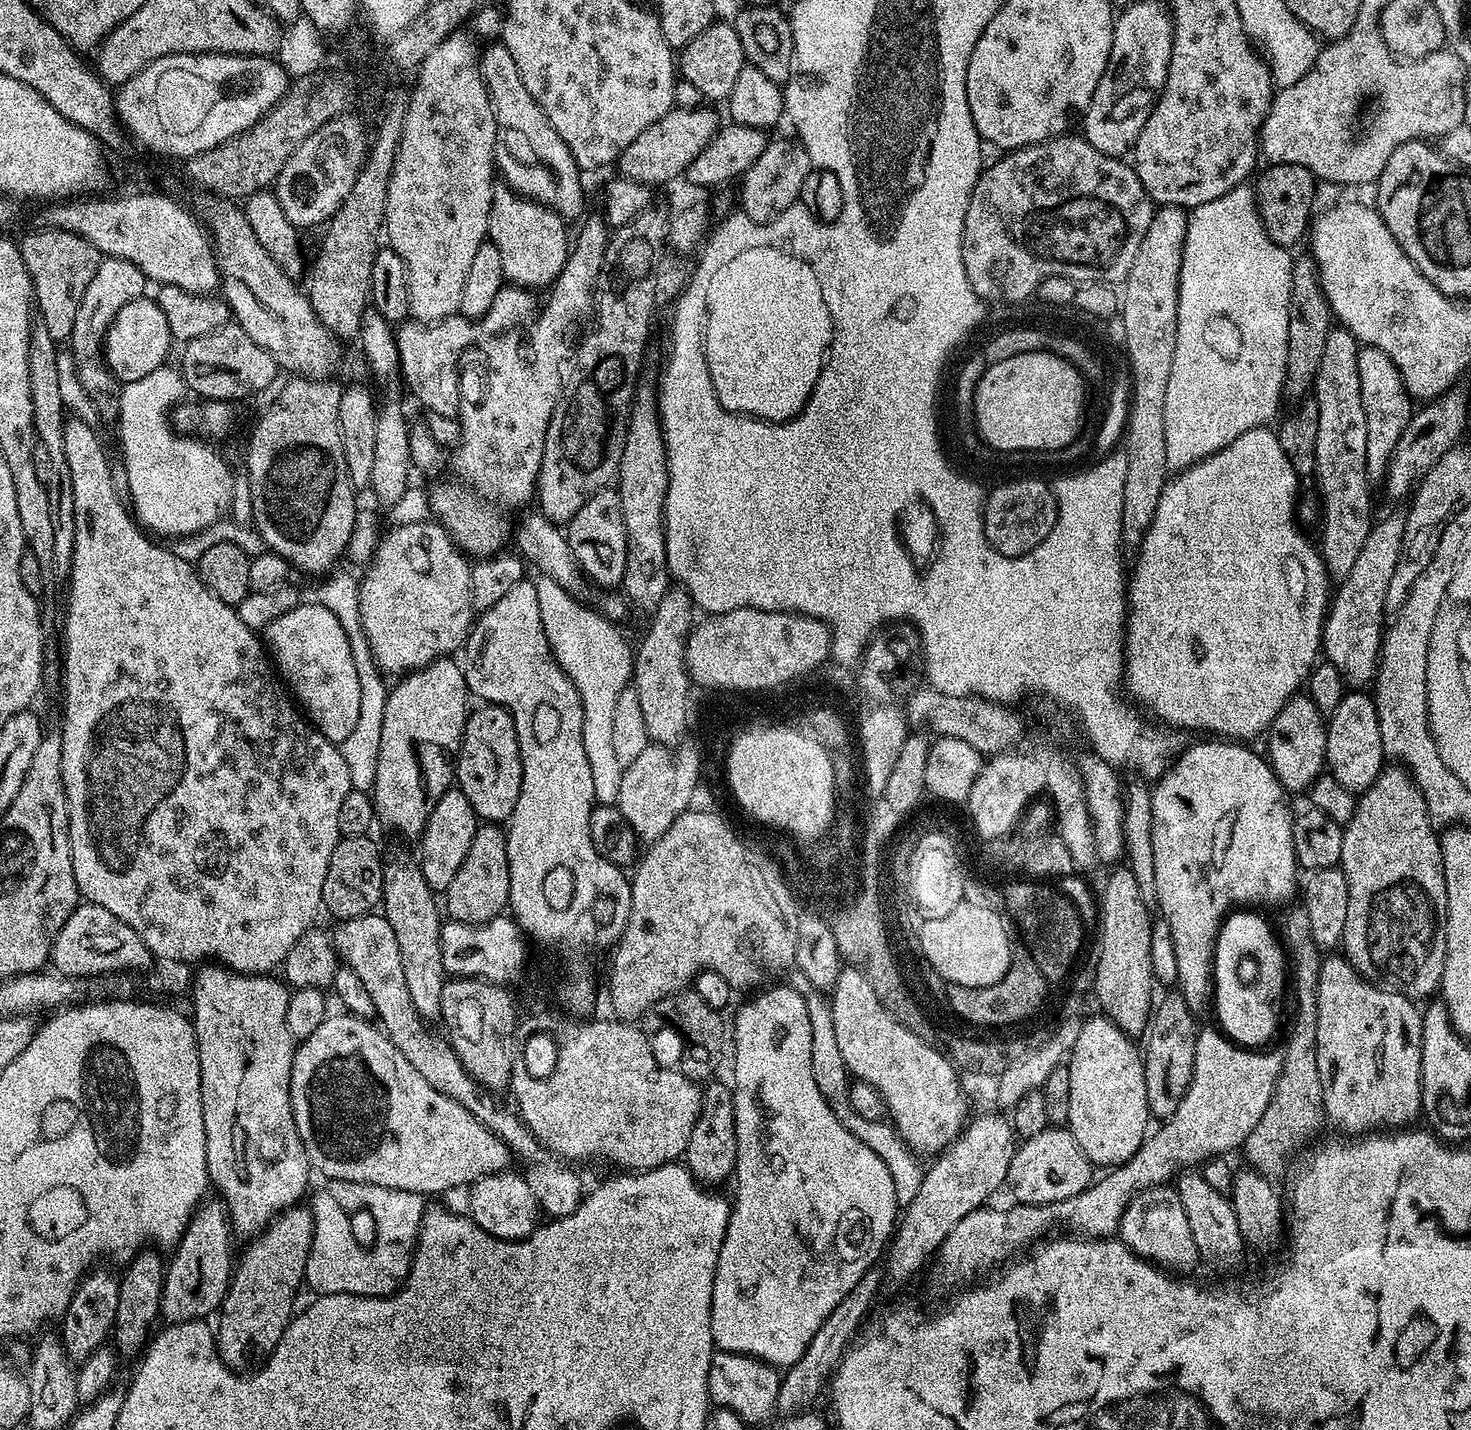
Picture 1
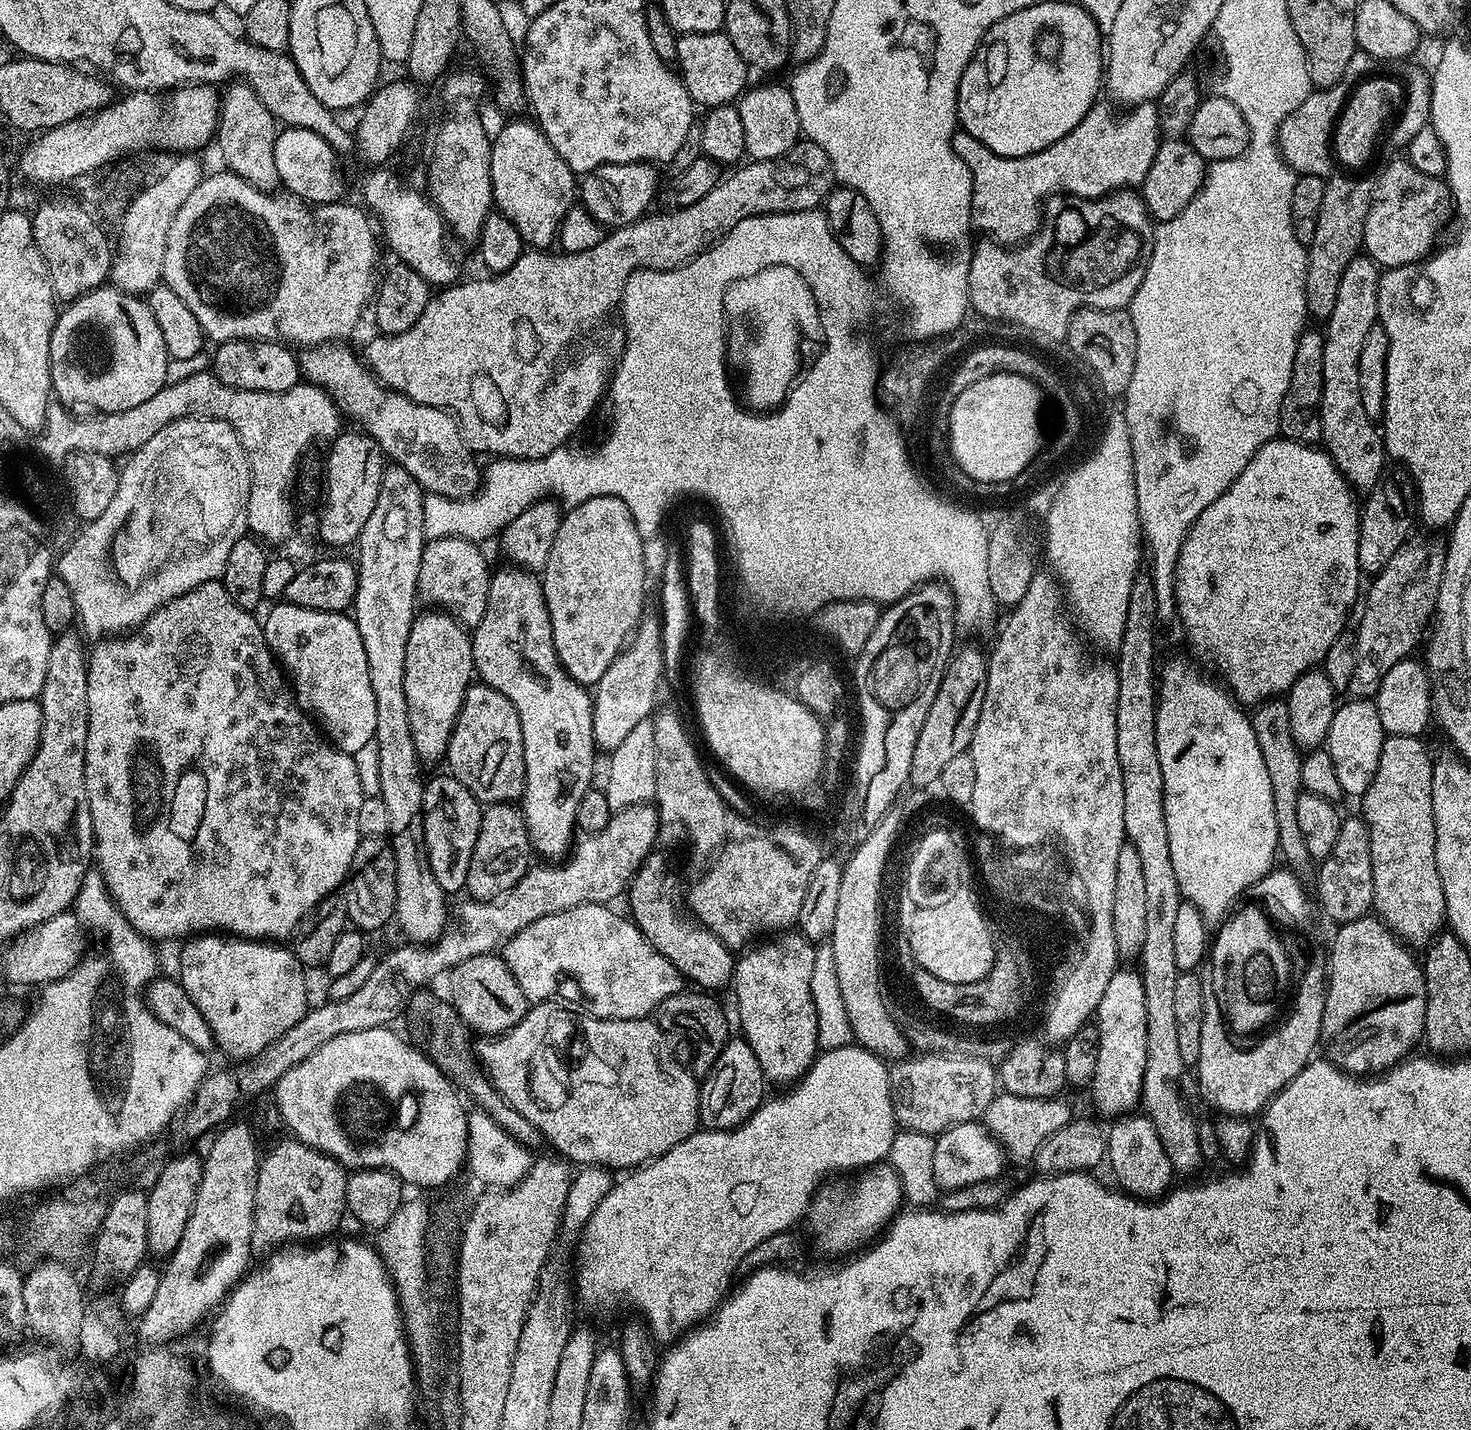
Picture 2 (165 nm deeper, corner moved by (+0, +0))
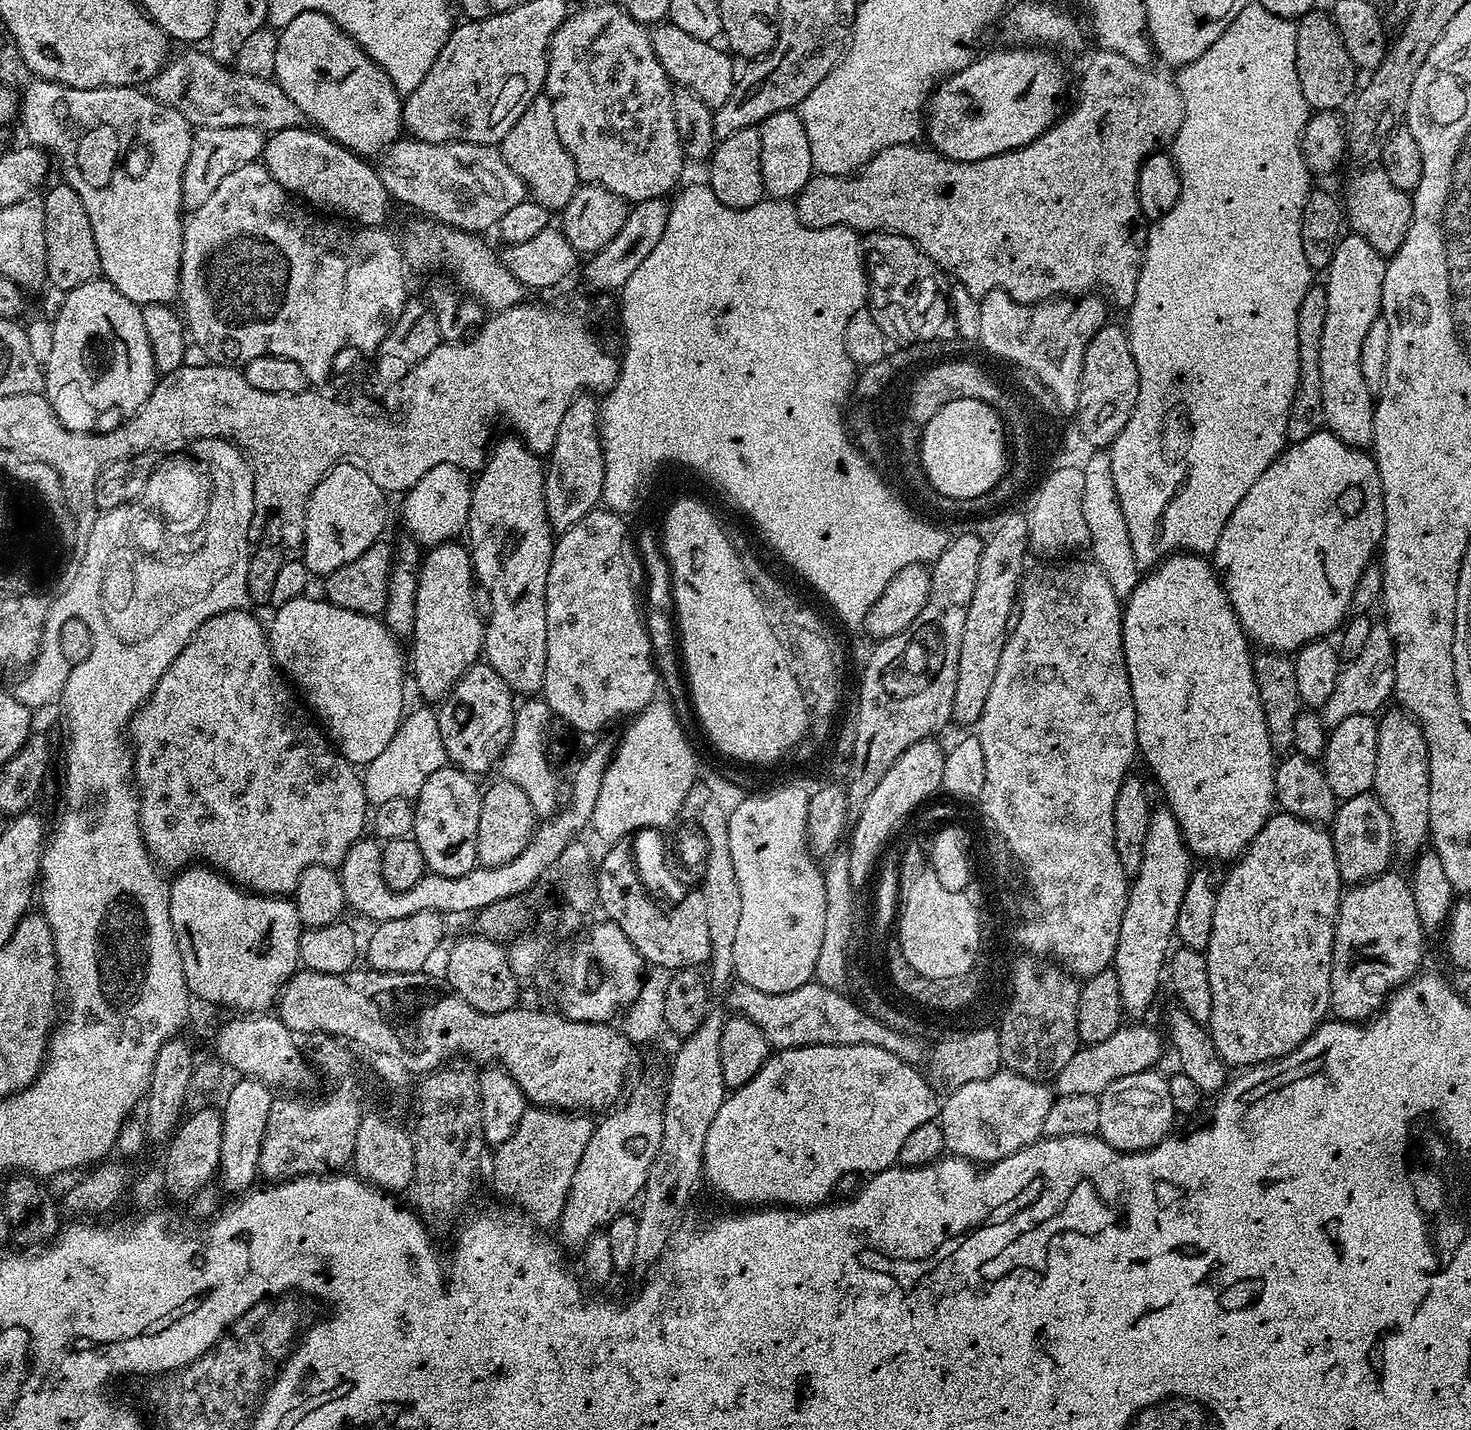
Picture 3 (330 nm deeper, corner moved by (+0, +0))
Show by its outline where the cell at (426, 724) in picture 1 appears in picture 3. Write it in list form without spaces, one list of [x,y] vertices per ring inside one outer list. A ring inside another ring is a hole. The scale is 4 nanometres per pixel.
[[[463,543],[439,544],[423,557],[418,569],[414,614],[410,676],[416,679],[416,688],[424,699],[421,701],[440,702],[471,664],[481,659],[484,650],[486,624],[475,609],[472,557]]]

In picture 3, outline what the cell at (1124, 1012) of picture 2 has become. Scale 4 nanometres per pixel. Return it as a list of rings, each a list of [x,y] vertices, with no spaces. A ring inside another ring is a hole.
[[[1170,810],[1163,811],[1153,811],[1150,818],[1150,830],[1146,834],[1146,850],[1142,854],[1142,866],[1130,880],[1126,910],[1122,914],[1122,930],[1118,930],[1118,950],[1111,962],[1111,967],[1118,978],[1118,990],[1122,998],[1125,1017],[1136,1022],[1145,1019],[1144,1015],[1151,1010],[1152,1003],[1156,1000],[1156,991],[1160,988],[1160,976],[1162,980],[1166,972],[1170,949],[1174,944],[1178,908],[1182,906],[1182,896],[1186,894],[1188,880],[1194,871],[1194,857],[1188,850],[1188,843],[1180,832],[1174,814]]]

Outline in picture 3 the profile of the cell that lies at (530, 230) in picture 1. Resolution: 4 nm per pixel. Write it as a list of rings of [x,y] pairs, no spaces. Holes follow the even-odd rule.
[[[541,94],[522,110],[522,118],[510,126],[510,134],[500,141],[498,149],[506,165],[518,174],[527,188],[527,195],[549,210],[562,210],[574,198],[581,183],[574,162],[558,138],[558,129],[554,126],[554,106],[547,94]]]

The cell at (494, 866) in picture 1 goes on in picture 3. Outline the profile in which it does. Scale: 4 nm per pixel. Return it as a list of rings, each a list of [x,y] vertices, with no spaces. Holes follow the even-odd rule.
[[[497,779],[497,784],[492,784],[487,789],[483,789],[480,797],[480,813],[478,814],[478,861],[485,868],[494,868],[496,866],[506,866],[526,850],[530,838],[536,833],[538,827],[538,817],[531,805],[529,798],[521,787],[516,786],[514,782],[506,779]]]

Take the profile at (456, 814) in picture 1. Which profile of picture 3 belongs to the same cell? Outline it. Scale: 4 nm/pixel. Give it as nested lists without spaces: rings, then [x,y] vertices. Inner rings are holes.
[[[445,766],[430,775],[414,799],[411,839],[422,850],[425,869],[433,876],[462,878],[478,867],[478,814],[481,789],[471,775],[455,766]]]

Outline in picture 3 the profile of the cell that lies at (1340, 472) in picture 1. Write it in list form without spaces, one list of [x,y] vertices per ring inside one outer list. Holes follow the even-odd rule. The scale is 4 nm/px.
[[[1344,234],[1336,241],[1334,258],[1328,263],[1326,275],[1328,275],[1328,281],[1323,285],[1326,290],[1326,327],[1322,329],[1322,358],[1320,359],[1320,365],[1322,366],[1322,410],[1324,411],[1324,422],[1327,431],[1331,432],[1333,436],[1337,436],[1343,444],[1349,444],[1351,448],[1368,450],[1371,449],[1372,439],[1374,438],[1374,414],[1376,413],[1376,406],[1374,403],[1374,393],[1368,389],[1366,378],[1362,376],[1361,351],[1362,342],[1365,341],[1366,334],[1370,331],[1370,326],[1374,325],[1375,319],[1382,316],[1380,307],[1382,306],[1382,282],[1386,278],[1386,260],[1385,257],[1380,255],[1378,250],[1374,250],[1374,246],[1370,246],[1370,242],[1366,242],[1366,238],[1355,234]]]

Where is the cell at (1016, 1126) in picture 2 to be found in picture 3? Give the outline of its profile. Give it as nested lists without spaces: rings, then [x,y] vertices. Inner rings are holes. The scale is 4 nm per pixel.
[[[1130,1022],[1121,1026],[1106,1042],[1098,1044],[1085,1044],[1077,1048],[1074,1058],[1062,1066],[1062,1070],[1054,1077],[1054,1092],[1057,1097],[1063,1096],[1095,1096],[1099,1097],[1100,1093],[1110,1086],[1110,1082],[1118,1082],[1118,1078],[1126,1078],[1126,1074],[1138,1074],[1146,1072],[1157,1067],[1156,1063],[1160,1060],[1160,1038],[1152,1028],[1147,1028],[1147,1023]]]

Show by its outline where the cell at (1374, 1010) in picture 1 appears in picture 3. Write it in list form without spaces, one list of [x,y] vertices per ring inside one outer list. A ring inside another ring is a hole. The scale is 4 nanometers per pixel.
[[[1395,870],[1383,872],[1381,876],[1375,876],[1373,880],[1366,880],[1362,884],[1349,887],[1343,893],[1340,901],[1340,912],[1336,916],[1336,929],[1334,930],[1332,973],[1330,974],[1330,990],[1332,991],[1331,1015],[1347,1022],[1364,1022],[1375,1016],[1397,989],[1403,988],[1409,980],[1413,979],[1421,971],[1420,963],[1424,960],[1424,939],[1426,939],[1426,933],[1424,927],[1418,922],[1418,910],[1414,910],[1414,894],[1412,893],[1411,883],[1405,877],[1403,880]]]

